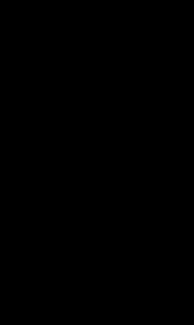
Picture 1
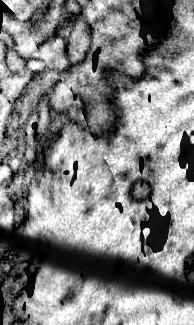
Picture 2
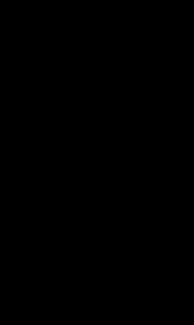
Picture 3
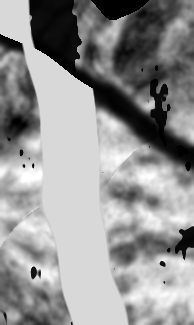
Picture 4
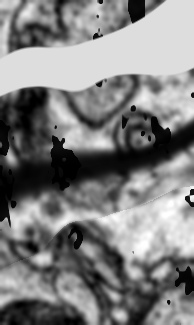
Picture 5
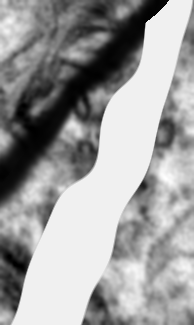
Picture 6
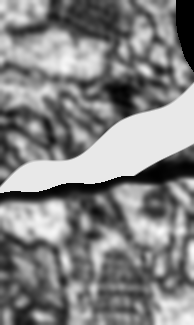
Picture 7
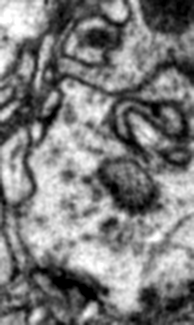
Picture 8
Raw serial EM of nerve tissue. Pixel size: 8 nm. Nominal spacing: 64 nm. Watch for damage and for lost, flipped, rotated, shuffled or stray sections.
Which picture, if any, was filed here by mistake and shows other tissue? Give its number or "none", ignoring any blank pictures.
7

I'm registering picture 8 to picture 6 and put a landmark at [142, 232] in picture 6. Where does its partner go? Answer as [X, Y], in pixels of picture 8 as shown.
[146, 231]

